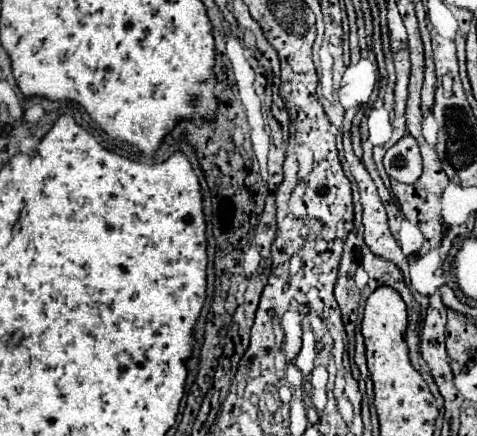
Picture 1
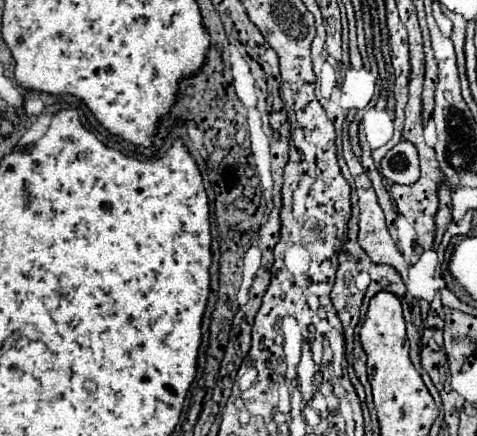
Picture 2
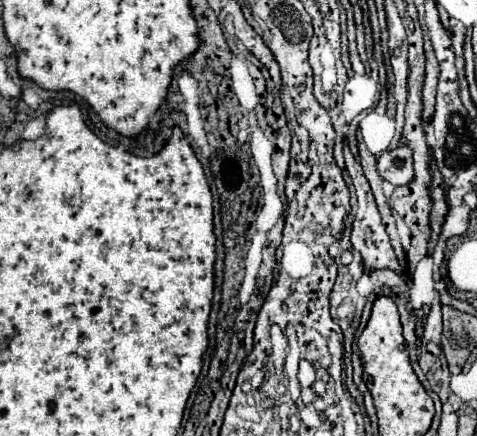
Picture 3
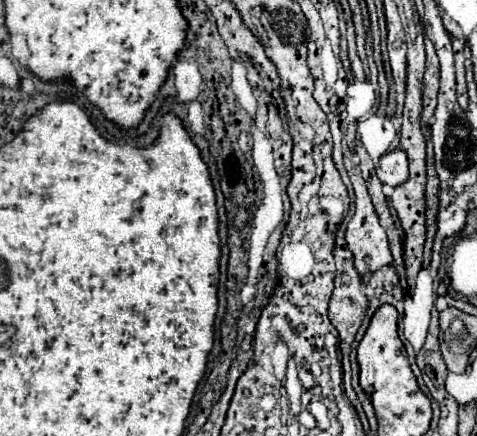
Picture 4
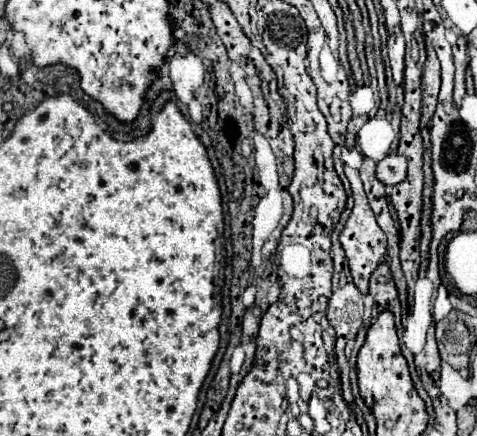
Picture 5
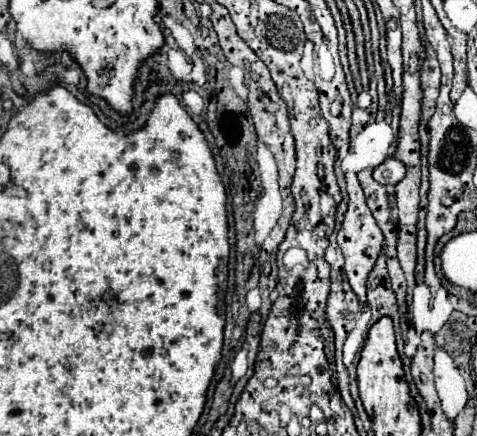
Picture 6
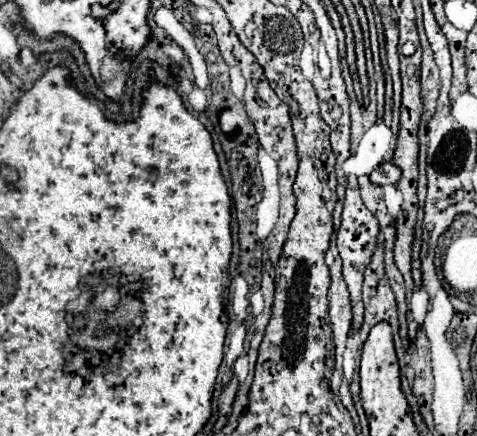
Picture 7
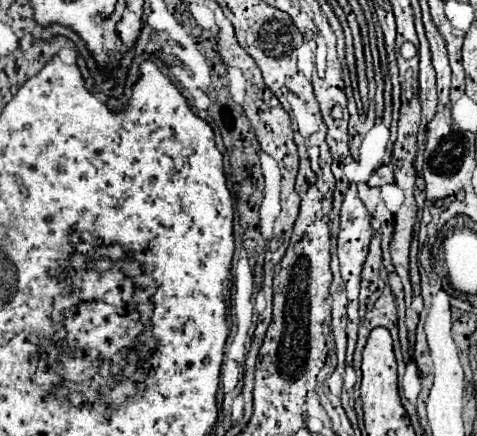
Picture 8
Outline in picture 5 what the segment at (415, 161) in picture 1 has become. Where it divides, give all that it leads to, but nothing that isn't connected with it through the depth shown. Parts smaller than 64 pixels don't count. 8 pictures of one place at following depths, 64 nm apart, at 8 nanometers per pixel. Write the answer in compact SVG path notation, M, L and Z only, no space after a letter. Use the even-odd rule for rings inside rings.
M396 152L388 154L382 162L376 164L376 178L382 184L388 184L388 186L400 184L406 178L406 160L404 160L404 156L400 156Z

